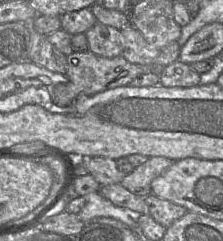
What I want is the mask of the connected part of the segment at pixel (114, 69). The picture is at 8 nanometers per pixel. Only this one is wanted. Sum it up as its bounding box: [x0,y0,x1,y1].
[48,43,179,107]

